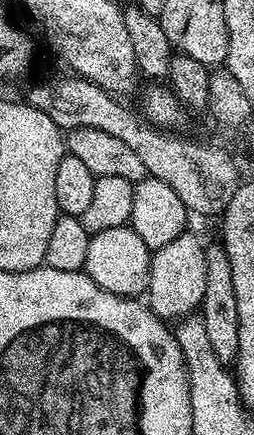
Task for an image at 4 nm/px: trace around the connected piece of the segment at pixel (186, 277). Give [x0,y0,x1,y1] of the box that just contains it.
[146,233,206,320]

